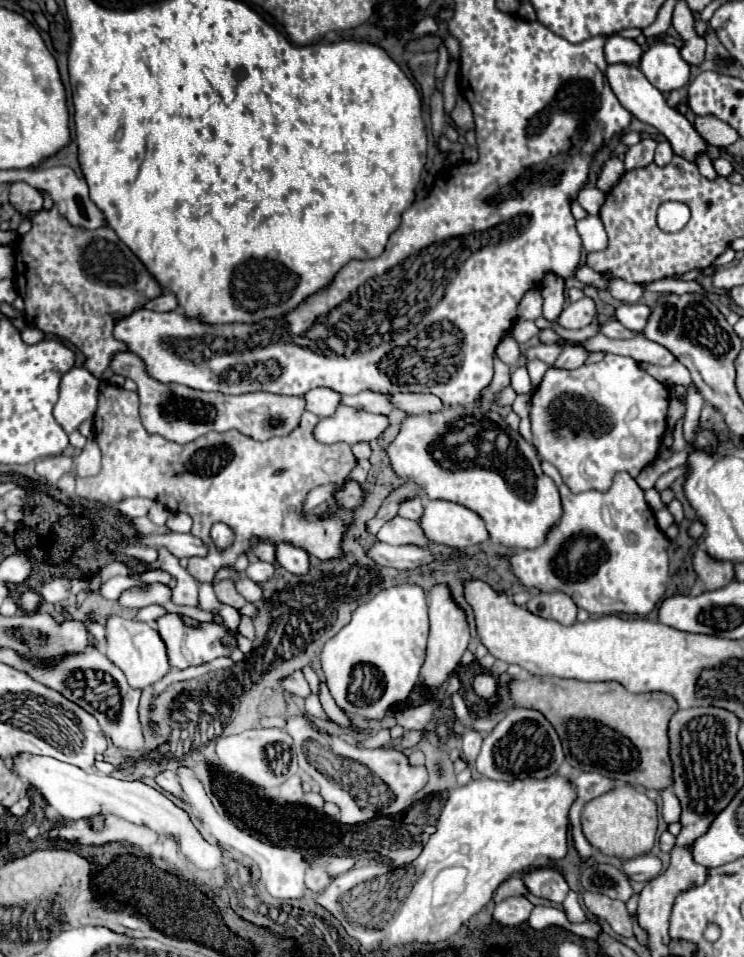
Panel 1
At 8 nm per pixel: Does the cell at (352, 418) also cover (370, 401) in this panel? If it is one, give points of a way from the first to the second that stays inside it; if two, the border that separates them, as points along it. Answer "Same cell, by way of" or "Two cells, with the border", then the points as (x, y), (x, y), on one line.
Two cells, with the border (341, 405), (347, 405), (353, 408), (358, 408), (359, 410), (370, 412), (373, 414), (388, 415)

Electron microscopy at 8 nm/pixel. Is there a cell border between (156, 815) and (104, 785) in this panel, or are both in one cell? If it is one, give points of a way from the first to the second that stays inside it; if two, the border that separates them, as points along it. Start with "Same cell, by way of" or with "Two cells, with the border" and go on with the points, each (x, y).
Same cell, by way of (130, 796)

